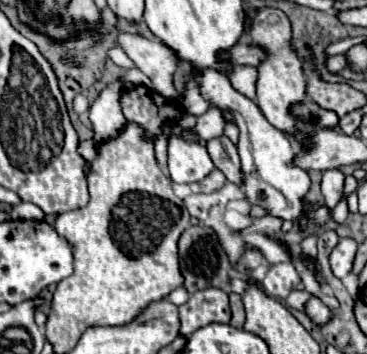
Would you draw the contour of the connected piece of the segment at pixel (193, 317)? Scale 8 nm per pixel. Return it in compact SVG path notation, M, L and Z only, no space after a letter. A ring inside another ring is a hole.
M206 288L198 290L198 294L192 294L186 304L180 306L180 334L190 336L202 326L208 326L212 322L228 324L230 320L230 306L228 306L228 294L218 288Z

